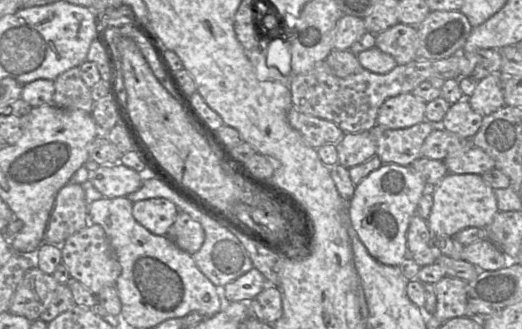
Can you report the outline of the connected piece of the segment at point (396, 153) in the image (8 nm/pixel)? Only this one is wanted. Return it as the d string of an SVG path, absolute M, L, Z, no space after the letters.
M424 120L403 129L389 129L377 124L369 132L377 146L376 155L383 164L408 166L422 157L424 140L436 128L436 124Z

